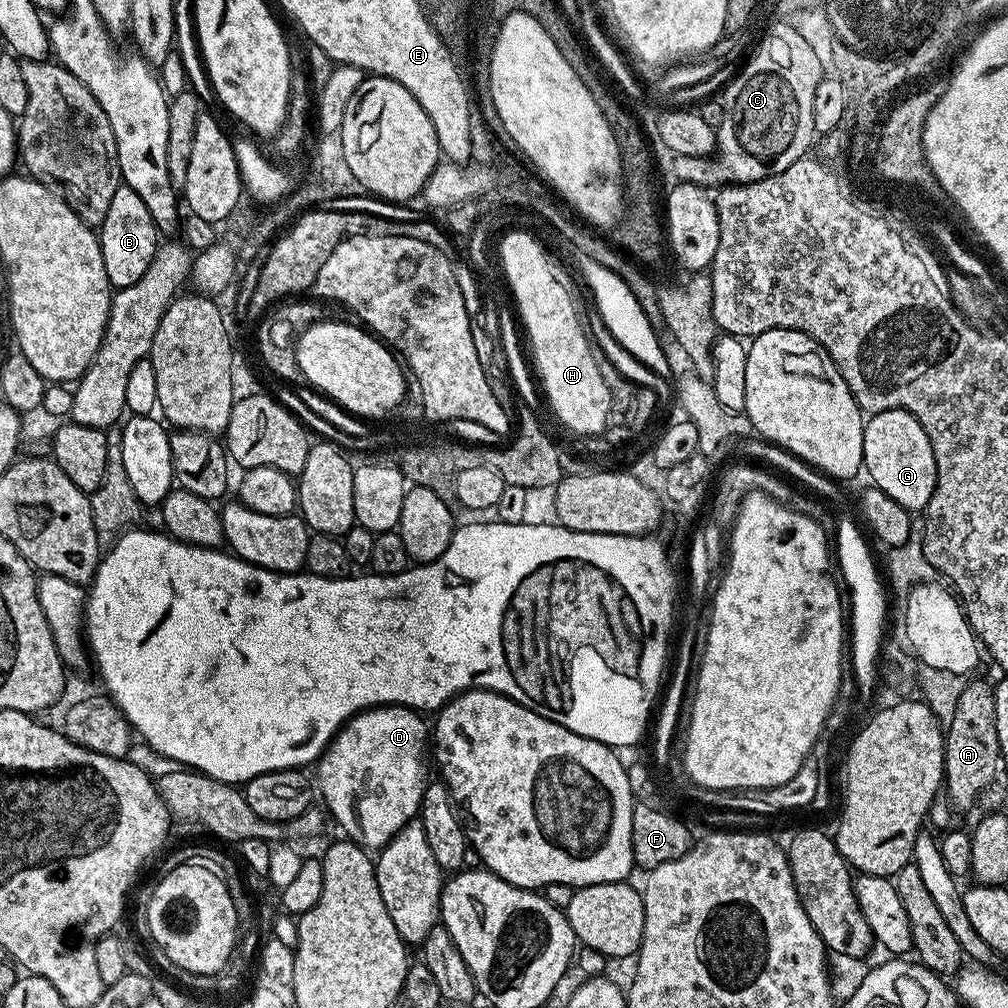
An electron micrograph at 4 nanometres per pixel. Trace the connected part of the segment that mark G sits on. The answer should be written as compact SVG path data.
M901 408L873 412L864 425L863 471L875 487L881 488L898 506L916 514L927 508L936 489L936 463L930 438L922 430L922 422Z

